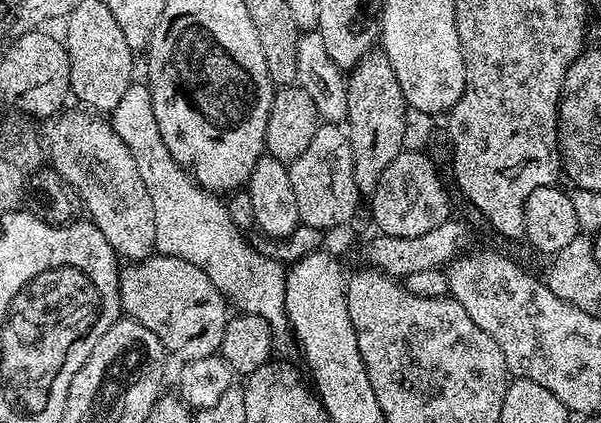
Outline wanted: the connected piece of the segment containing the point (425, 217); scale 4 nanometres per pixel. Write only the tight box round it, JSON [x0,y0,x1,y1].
[371,149,451,237]

